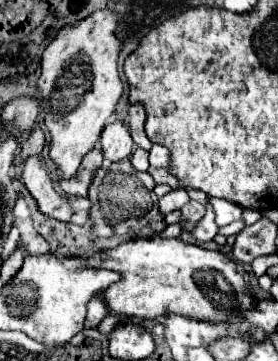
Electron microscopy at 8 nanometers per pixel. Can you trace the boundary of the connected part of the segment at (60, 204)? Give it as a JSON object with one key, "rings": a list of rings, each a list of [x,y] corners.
{"rings":[[[32,155],[26,159],[22,179],[24,179],[24,185],[28,187],[28,191],[32,193],[32,197],[36,199],[38,209],[44,215],[60,219],[60,221],[72,219],[72,215],[74,215],[72,205],[70,205],[68,197],[62,195],[62,191],[58,191],[54,187],[48,169],[42,165],[40,155]]]}

